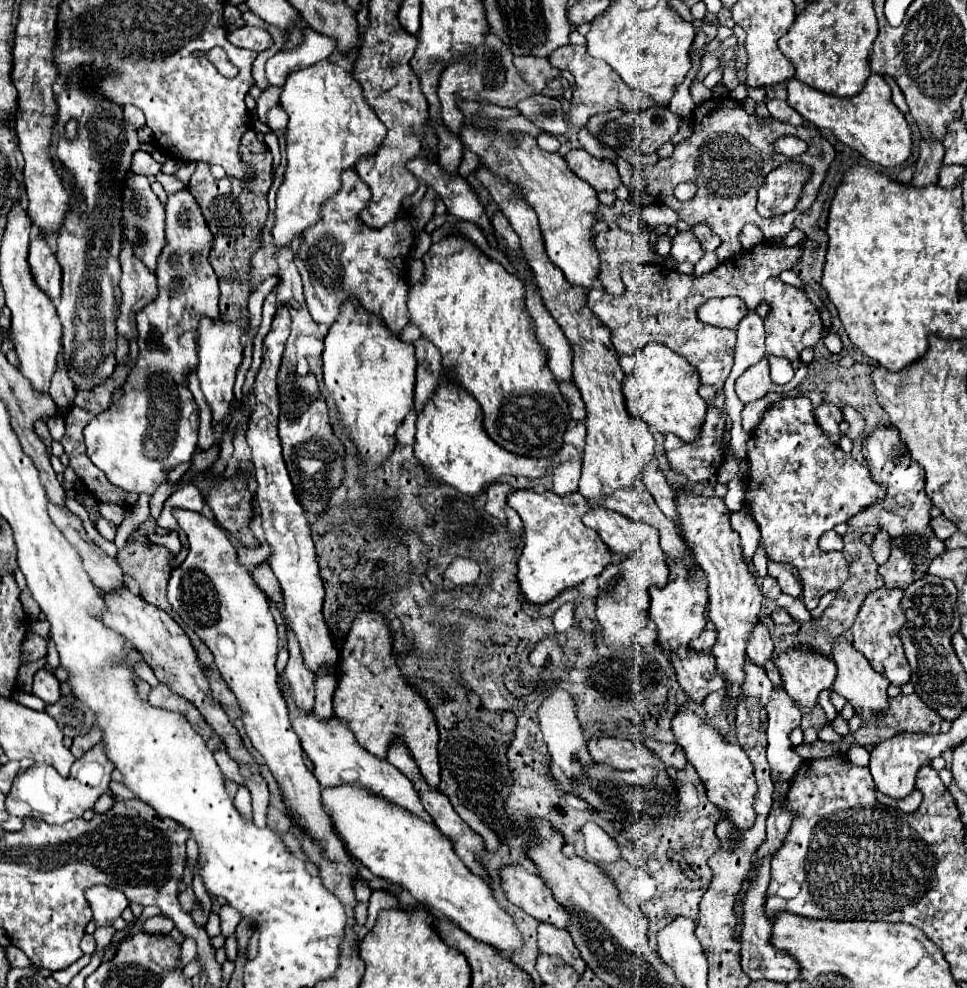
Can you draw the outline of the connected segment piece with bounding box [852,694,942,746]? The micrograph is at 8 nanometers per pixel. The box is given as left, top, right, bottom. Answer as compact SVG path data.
M898 694L896 698L890 698L886 712L880 712L874 720L870 720L870 726L858 728L852 736L858 744L868 746L888 740L898 732L938 734L940 724L942 718L928 704L924 704L918 694Z

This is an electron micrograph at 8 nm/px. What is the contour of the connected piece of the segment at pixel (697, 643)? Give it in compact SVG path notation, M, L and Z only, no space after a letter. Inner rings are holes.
M704 630L696 640L690 642L690 648L702 652L702 650L710 650L714 646L714 642L716 642L716 632L714 630Z

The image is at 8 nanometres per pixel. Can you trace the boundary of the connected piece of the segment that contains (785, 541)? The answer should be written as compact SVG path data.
M786 396L778 404L770 406L758 428L748 440L748 474L744 476L746 486L746 508L760 526L762 542L768 550L770 560L786 562L798 568L802 580L802 604L808 610L814 610L820 598L826 592L838 592L848 580L848 562L842 552L822 552L818 540L826 530L832 530L836 524L846 522L850 516L862 512L864 508L878 504L886 496L886 488L876 484L870 476L870 470L858 464L850 454L842 452L816 424L812 416L812 402L806 396Z

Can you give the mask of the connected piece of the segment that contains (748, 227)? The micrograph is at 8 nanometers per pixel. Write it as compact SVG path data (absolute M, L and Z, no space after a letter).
M748 223L742 229L739 235L739 239L743 249L750 250L756 244L760 244L762 240L765 240L765 237L758 226L752 223Z

